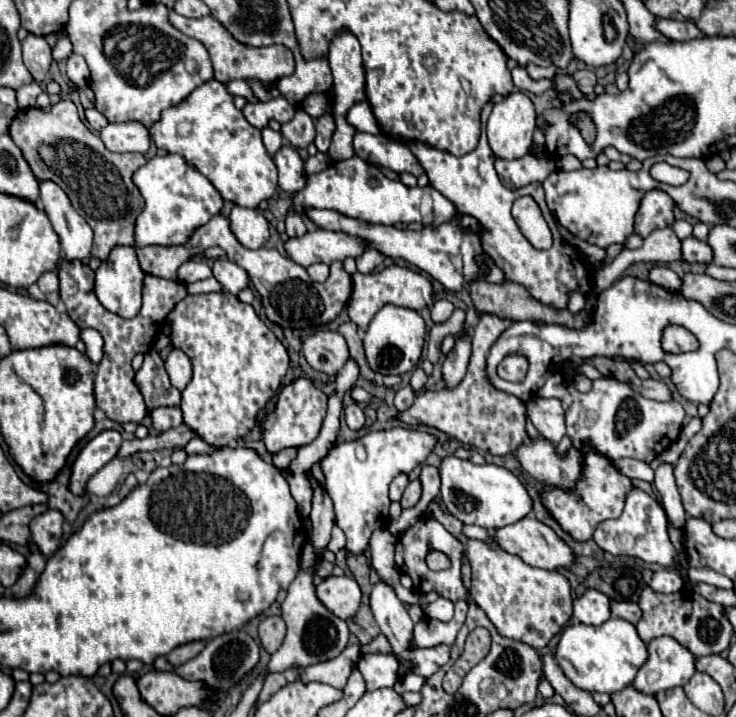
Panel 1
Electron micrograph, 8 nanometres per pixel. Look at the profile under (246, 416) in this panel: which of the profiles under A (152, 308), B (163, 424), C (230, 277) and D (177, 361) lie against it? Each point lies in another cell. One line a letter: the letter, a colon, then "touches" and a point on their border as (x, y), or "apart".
A: touches (175, 305)
B: touches (182, 414)
C: touches (229, 292)
D: touches (191, 364)

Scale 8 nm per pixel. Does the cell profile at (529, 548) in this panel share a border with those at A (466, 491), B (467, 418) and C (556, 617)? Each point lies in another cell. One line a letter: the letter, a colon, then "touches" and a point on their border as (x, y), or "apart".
A: touches (512, 523)
B: apart
C: touches (519, 556)

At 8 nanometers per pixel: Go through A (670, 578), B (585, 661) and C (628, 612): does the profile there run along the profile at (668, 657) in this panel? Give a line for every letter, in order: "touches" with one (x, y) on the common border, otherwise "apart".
A: apart
B: touches (643, 664)
C: apart

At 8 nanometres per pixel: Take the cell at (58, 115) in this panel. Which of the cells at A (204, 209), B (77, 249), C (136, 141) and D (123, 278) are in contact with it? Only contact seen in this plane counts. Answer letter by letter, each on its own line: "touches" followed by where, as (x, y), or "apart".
A: touches (141, 197)
B: touches (73, 209)
C: touches (116, 151)
D: touches (115, 247)

